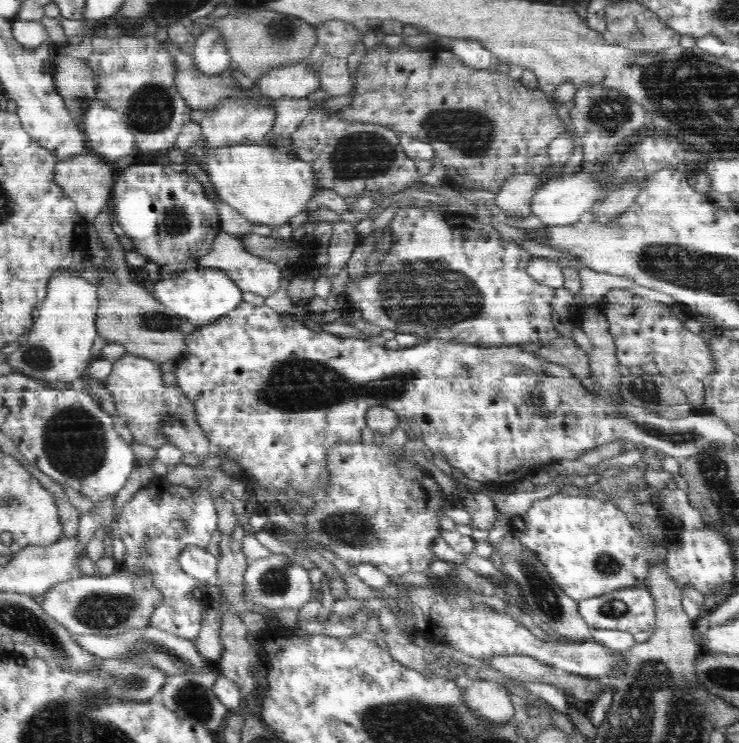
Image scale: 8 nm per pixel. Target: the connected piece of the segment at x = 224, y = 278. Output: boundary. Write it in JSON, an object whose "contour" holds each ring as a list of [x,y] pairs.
{"contour":[[[200,267],[184,270],[168,279],[157,280],[153,295],[173,313],[187,318],[198,327],[216,322],[243,301],[241,288],[225,271]]]}

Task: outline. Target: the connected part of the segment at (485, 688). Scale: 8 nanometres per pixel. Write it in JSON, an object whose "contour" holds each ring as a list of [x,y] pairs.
{"contour":[[[476,679],[462,697],[468,709],[486,725],[505,725],[515,715],[509,689],[504,684]]]}

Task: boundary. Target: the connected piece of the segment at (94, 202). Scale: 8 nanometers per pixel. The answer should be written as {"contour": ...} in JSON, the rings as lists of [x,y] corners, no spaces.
{"contour":[[[87,151],[67,159],[60,159],[55,164],[54,180],[62,192],[75,202],[78,214],[84,225],[92,223],[106,206],[111,206],[112,192],[117,172],[108,163],[93,152]]]}

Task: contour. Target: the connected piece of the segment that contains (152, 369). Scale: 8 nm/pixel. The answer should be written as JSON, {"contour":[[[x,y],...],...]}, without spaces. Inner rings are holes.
{"contour":[[[127,352],[113,362],[112,372],[104,385],[111,392],[117,416],[126,422],[137,443],[156,449],[164,444],[174,445],[184,453],[191,452],[198,456],[200,461],[214,450],[196,421],[194,403],[180,387],[164,383],[156,362]]]}

